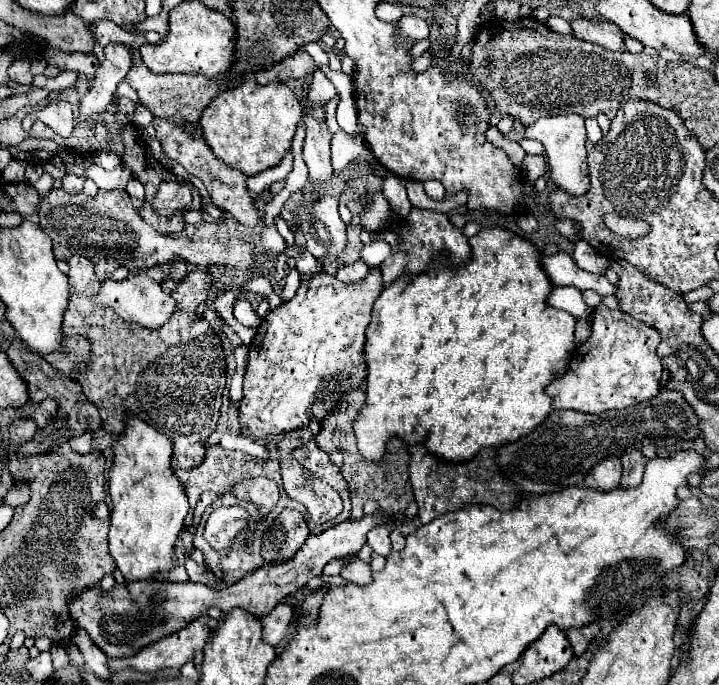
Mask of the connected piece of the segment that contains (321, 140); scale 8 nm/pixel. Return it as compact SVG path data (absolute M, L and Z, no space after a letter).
M303 85L303 97L301 105L305 109L303 121L305 121L305 143L303 143L303 159L309 167L309 179L311 181L329 181L333 177L331 167L331 133L325 123L325 103L309 103L307 101L309 87Z

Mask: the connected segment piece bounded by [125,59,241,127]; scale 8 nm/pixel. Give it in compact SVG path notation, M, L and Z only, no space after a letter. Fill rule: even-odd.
M141 59L137 61L137 65L133 65L129 69L129 77L125 79L139 95L139 101L153 113L153 117L161 117L167 121L173 121L175 125L193 125L199 127L199 117L205 111L205 107L209 105L209 101L219 95L221 91L233 87L235 83L241 83L241 79L231 81L229 77L221 75L221 77L205 77L205 75L157 75L151 73Z

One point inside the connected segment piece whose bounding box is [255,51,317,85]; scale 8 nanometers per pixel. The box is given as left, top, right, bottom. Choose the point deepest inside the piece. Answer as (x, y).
(298, 66)

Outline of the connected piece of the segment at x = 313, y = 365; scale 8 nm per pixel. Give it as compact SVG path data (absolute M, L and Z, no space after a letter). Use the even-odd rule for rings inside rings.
M379 269L353 285L343 285L337 277L319 273L311 281L301 281L291 301L269 311L249 345L243 399L239 401L243 435L267 439L309 425L311 417L323 421L337 407L343 393L363 385L365 361L361 347L371 307L381 291Z

